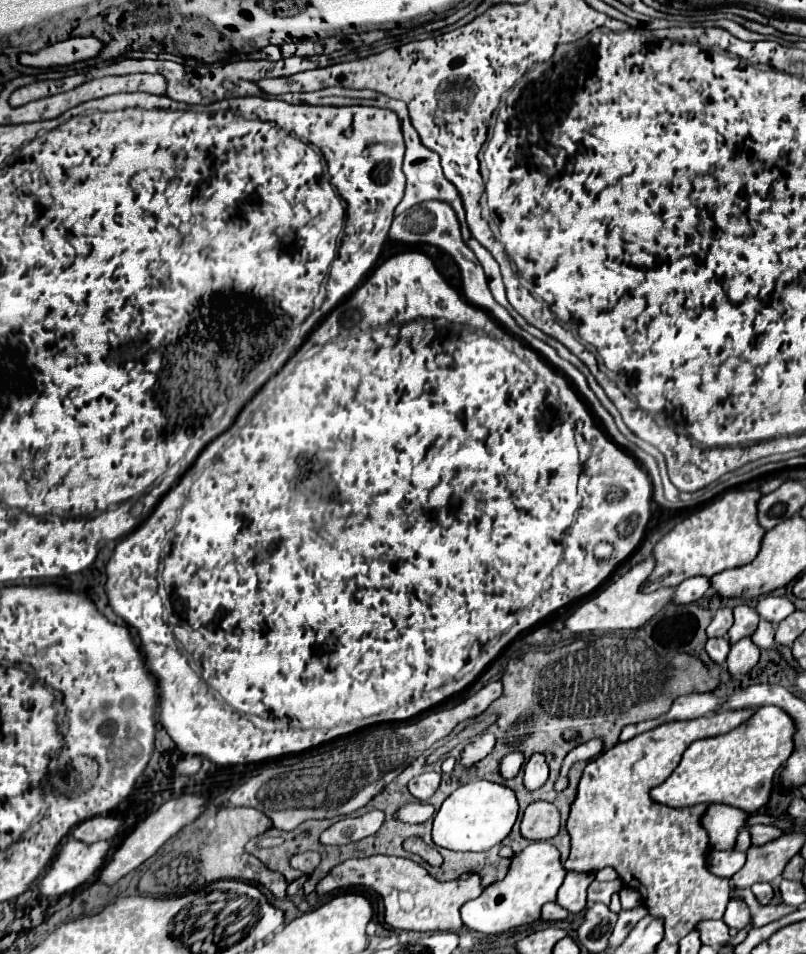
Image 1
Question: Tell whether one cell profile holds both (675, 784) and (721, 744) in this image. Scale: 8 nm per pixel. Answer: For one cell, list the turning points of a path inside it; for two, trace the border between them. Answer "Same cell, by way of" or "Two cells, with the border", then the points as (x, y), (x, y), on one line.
Same cell, by way of (689, 792), (720, 763)

